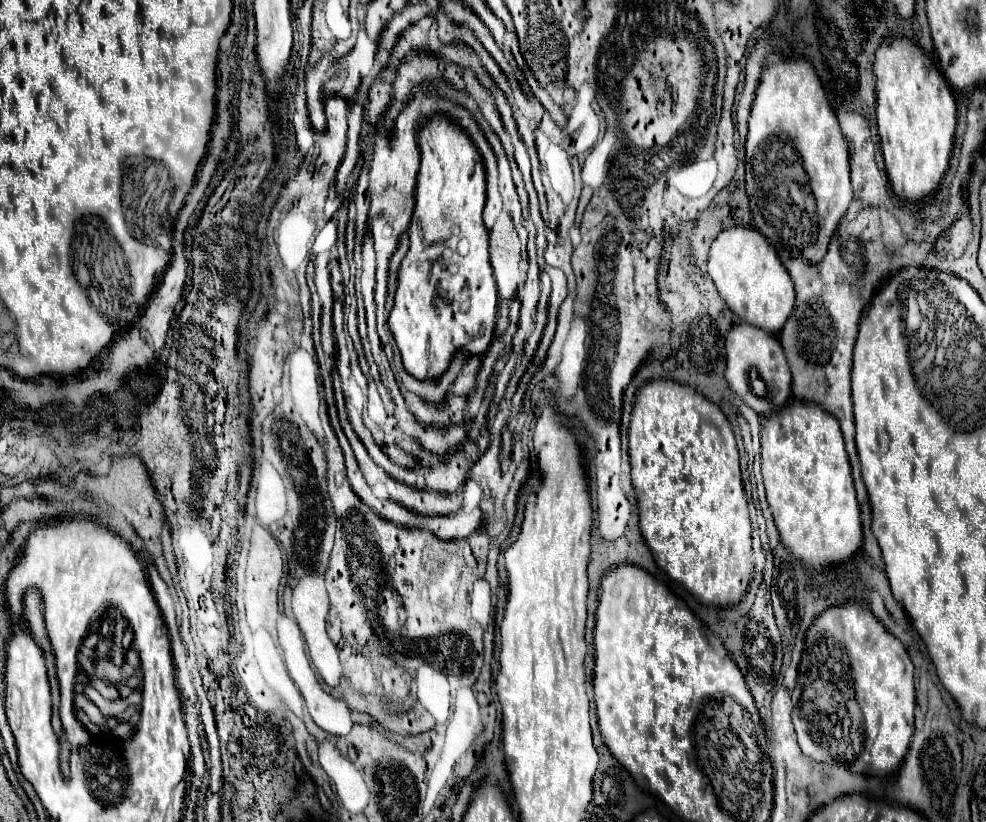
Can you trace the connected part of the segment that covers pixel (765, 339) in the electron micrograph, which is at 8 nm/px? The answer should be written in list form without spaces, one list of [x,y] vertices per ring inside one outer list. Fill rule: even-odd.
[[[752,324],[732,326],[732,332],[728,332],[726,340],[726,382],[728,388],[760,416],[772,414],[774,410],[788,404],[792,376],[784,350],[780,348],[780,342],[772,334]],[[776,370],[778,370],[778,380],[774,380]]]

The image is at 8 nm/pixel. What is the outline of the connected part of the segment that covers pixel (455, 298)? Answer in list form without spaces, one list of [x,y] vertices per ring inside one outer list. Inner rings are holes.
[[[432,116],[432,120],[424,122],[420,132],[418,132],[418,144],[420,144],[420,170],[418,170],[418,186],[416,186],[416,208],[414,208],[414,216],[408,228],[408,236],[410,236],[410,248],[400,264],[400,272],[398,272],[398,290],[396,290],[396,298],[394,298],[394,306],[392,312],[388,316],[388,328],[396,340],[396,346],[400,350],[402,356],[402,364],[404,370],[414,376],[416,380],[434,380],[438,376],[442,376],[442,372],[450,366],[450,360],[454,358],[456,352],[464,350],[464,354],[468,356],[482,356],[494,336],[494,326],[496,326],[496,312],[498,312],[498,290],[496,290],[496,280],[492,276],[492,266],[488,264],[488,230],[482,222],[482,210],[484,210],[484,200],[486,200],[486,180],[484,180],[484,164],[480,164],[480,154],[476,150],[476,146],[472,144],[472,140],[468,140],[468,134],[462,128],[456,128],[456,124],[448,124],[448,120],[444,120],[444,116]],[[448,268],[448,290],[442,290],[440,282],[442,282],[442,274]]]

